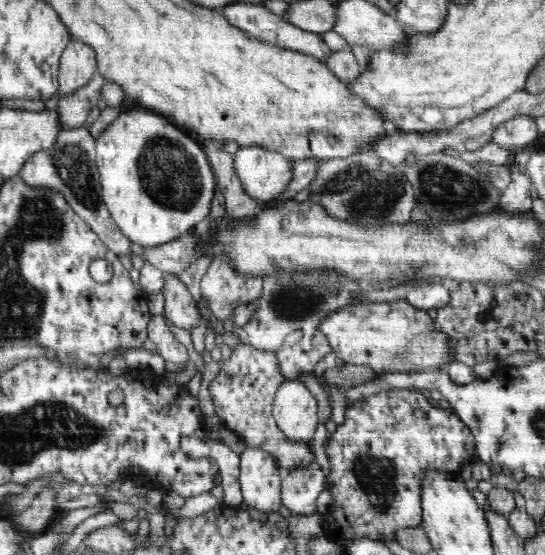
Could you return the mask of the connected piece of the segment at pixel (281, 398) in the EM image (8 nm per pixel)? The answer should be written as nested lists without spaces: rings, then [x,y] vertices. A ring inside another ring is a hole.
[[[284,381],[276,393],[272,414],[278,428],[290,442],[310,442],[318,425],[318,405],[301,383]]]

